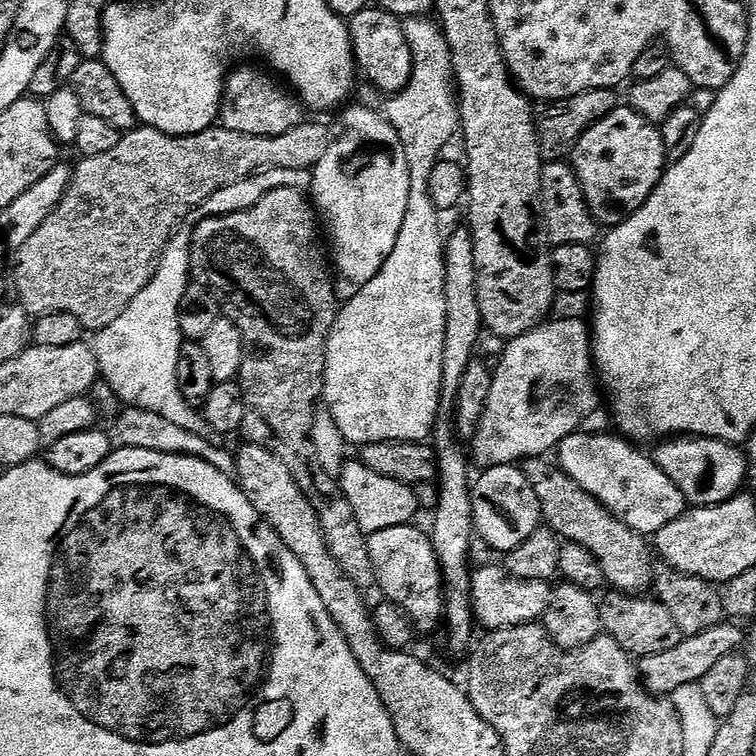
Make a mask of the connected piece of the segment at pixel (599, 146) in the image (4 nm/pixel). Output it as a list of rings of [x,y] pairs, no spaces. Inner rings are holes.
[[[618,106],[606,118],[591,124],[572,149],[571,160],[570,168],[582,186],[586,206],[600,226],[629,220],[648,201],[666,171],[659,127],[631,106]]]

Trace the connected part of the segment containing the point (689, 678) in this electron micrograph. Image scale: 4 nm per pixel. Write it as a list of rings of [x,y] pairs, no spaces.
[[[725,622],[710,626],[710,630],[702,630],[697,636],[685,636],[678,646],[666,650],[666,654],[650,654],[639,657],[638,671],[640,683],[647,692],[661,698],[670,698],[682,686],[699,684],[706,673],[721,660],[726,654],[741,651],[746,644],[746,632],[739,623]]]

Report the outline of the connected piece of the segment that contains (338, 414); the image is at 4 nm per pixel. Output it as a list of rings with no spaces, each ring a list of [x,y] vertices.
[[[413,16],[403,21],[404,32],[408,36],[408,45],[412,51],[412,77],[401,92],[387,97],[388,105],[382,108],[383,115],[390,121],[394,126],[394,130],[400,136],[402,146],[406,150],[406,162],[410,166],[410,198],[406,202],[406,214],[402,218],[402,230],[398,230],[398,242],[394,242],[394,250],[390,254],[390,258],[386,258],[382,270],[378,270],[378,274],[374,279],[366,282],[352,297],[343,301],[342,304],[343,311],[345,308],[346,311],[352,312],[363,302],[364,296],[400,296],[401,302],[404,303],[404,316],[337,315],[332,327],[332,333],[328,335],[328,345],[326,345],[326,354],[324,355],[324,391],[322,393],[322,400],[323,403],[328,403],[328,408],[326,408],[327,415],[334,418],[334,422],[338,424],[338,430],[342,430],[342,434],[346,438],[350,438],[351,443],[353,440],[356,446],[373,444],[374,442],[390,442],[391,440],[414,442],[415,444],[427,441],[433,435],[440,411],[440,391],[444,388],[444,339],[446,338],[446,294],[444,293],[444,245],[446,243],[446,236],[445,233],[440,233],[440,219],[442,219],[442,216],[430,198],[428,187],[430,186],[430,174],[434,170],[434,166],[445,155],[444,147],[451,142],[452,135],[455,132],[457,135],[461,123],[458,96],[454,91],[452,55],[439,23],[432,21],[431,24],[430,21],[431,19],[422,16]]]

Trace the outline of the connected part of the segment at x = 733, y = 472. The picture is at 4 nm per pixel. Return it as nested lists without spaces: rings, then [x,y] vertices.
[[[707,436],[695,438],[668,438],[655,445],[656,465],[682,490],[685,501],[697,508],[712,508],[741,495],[749,479],[748,458],[737,445],[726,440],[709,440]]]

